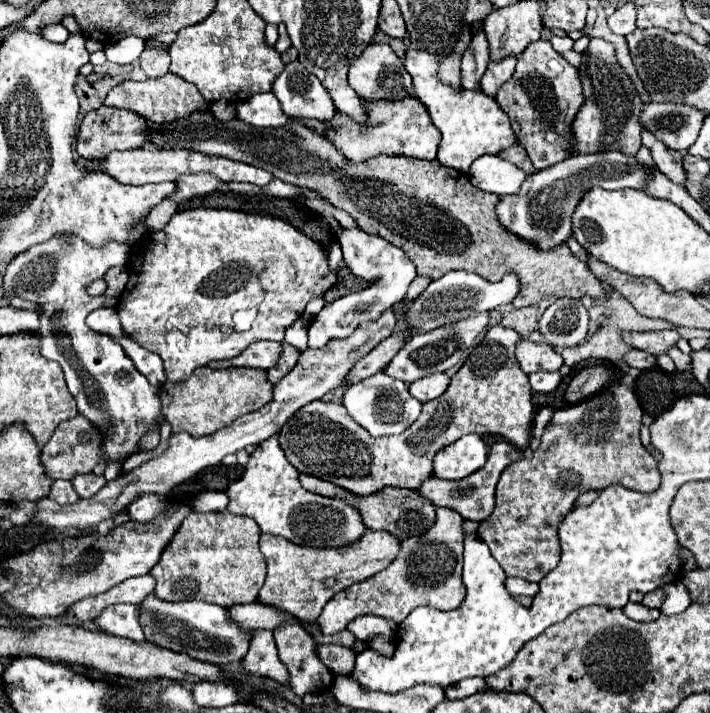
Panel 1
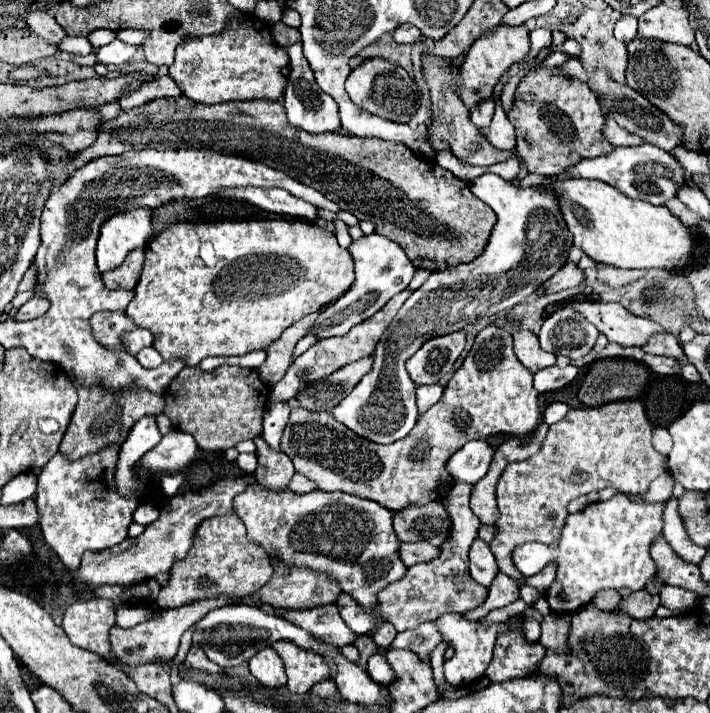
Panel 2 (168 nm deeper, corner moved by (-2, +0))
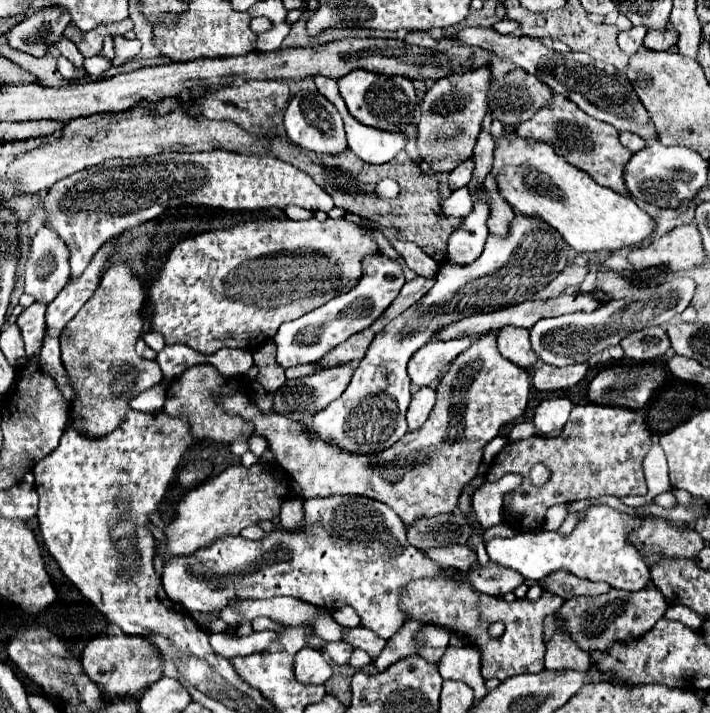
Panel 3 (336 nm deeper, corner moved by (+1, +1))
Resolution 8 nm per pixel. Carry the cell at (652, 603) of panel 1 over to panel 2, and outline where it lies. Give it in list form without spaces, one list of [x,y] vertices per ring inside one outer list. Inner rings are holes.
[[[638,590],[638,592],[632,592],[628,598],[624,598],[618,610],[624,610],[632,618],[648,620],[654,616],[654,610],[658,606],[660,606],[660,596],[650,594],[648,590]]]

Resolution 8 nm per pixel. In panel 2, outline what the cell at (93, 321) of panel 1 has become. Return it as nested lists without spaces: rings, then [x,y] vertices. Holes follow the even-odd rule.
[[[134,328],[130,332],[124,332],[124,336],[122,336],[122,344],[132,356],[136,356],[142,348],[152,346],[152,340],[154,340],[152,334],[144,328]]]

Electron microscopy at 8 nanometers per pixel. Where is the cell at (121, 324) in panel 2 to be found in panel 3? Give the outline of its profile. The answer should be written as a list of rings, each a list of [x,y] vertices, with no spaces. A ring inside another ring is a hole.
[[[113,263],[105,271],[97,291],[61,333],[63,365],[77,393],[69,427],[83,435],[101,437],[117,429],[129,411],[129,401],[163,379],[157,361],[147,361],[135,353],[135,343],[143,327],[141,305],[143,291],[129,263]]]

